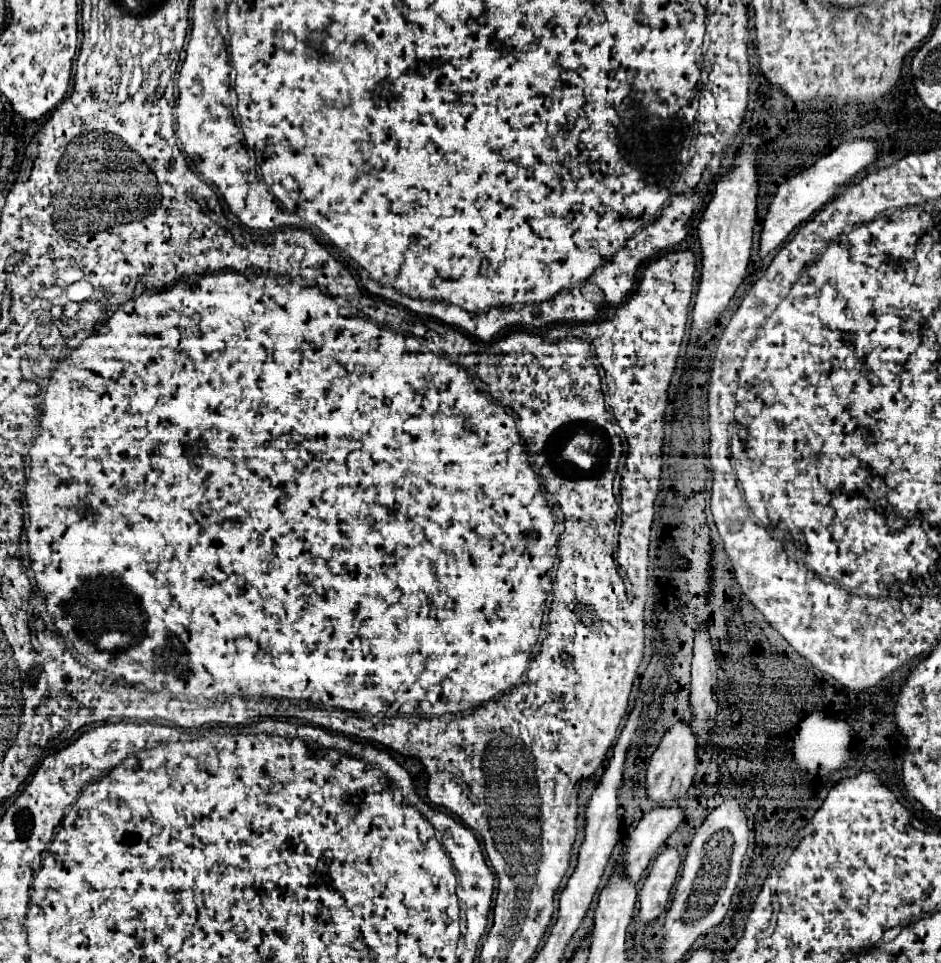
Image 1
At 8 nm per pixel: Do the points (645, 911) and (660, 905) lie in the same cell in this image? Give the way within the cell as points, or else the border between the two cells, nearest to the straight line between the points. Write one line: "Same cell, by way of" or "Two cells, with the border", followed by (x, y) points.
Same cell, by way of (653, 913)

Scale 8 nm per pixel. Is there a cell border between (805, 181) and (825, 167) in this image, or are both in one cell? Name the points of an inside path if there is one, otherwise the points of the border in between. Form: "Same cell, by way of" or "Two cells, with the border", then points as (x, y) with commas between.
Same cell, by way of (815, 178)

